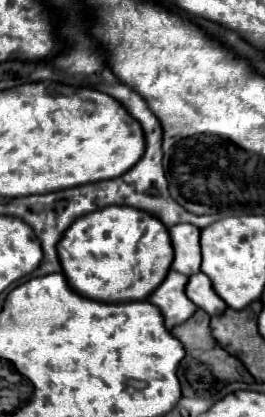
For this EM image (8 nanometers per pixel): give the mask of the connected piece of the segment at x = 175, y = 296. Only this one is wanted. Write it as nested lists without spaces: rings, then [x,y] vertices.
[[[170,269],[164,283],[148,297],[148,301],[154,301],[154,305],[158,305],[160,313],[166,321],[166,329],[172,329],[172,327],[184,323],[198,309],[186,297],[186,283],[188,283],[188,275],[182,275],[174,269]]]

